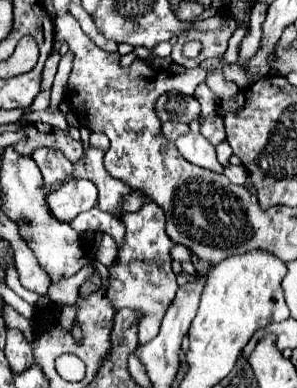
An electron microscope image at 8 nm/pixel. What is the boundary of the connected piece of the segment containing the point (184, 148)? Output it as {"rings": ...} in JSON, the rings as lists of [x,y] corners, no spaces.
{"rings":[[[187,133],[175,141],[179,153],[189,161],[213,173],[223,173],[223,165],[217,159],[215,147],[201,133]]]}

